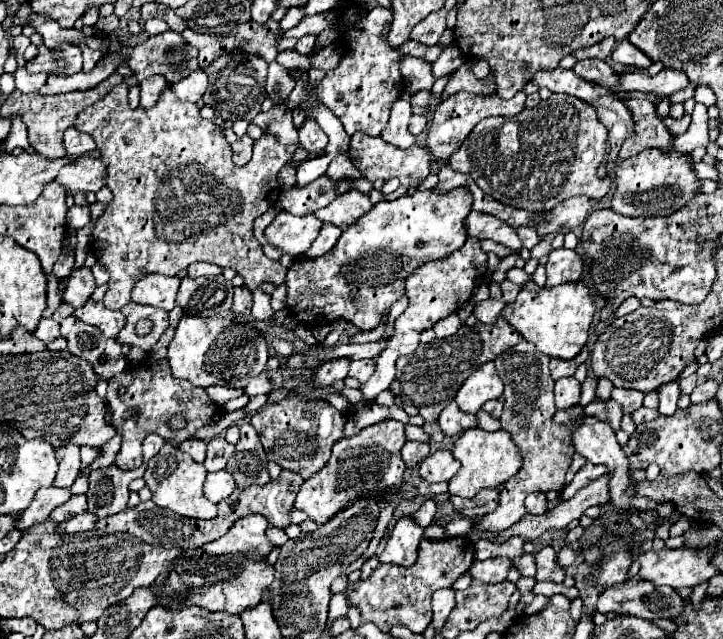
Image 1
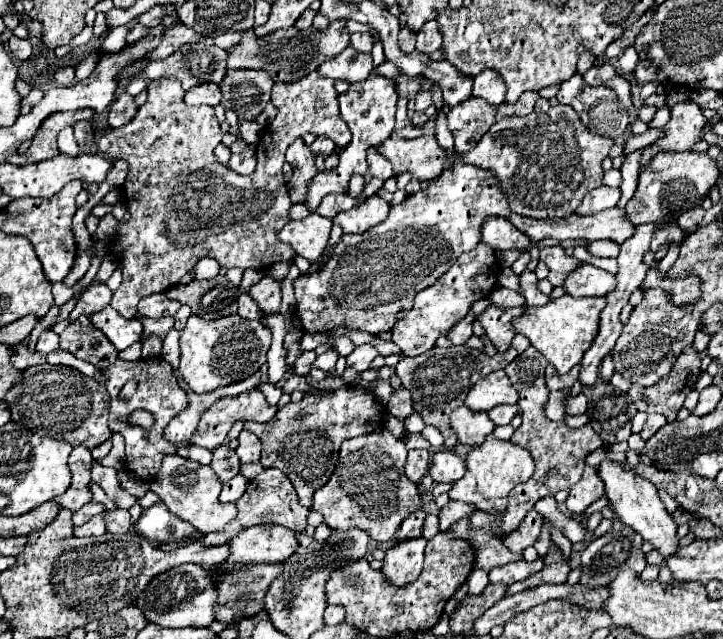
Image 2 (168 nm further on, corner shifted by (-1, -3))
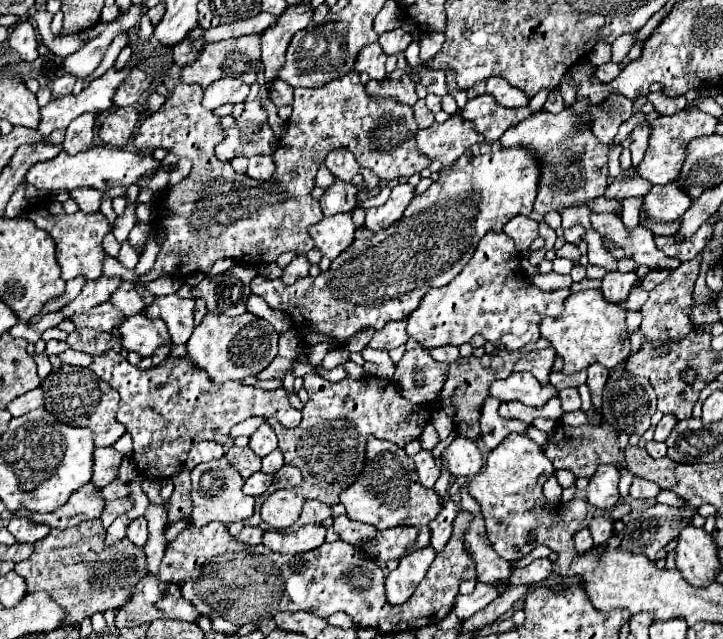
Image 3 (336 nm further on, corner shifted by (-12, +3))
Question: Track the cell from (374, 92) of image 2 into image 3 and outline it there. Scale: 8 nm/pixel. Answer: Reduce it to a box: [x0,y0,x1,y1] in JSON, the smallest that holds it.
[366,69,418,105]

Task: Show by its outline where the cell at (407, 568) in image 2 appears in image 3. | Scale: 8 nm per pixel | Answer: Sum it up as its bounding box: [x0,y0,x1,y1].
[386,545,436,605]

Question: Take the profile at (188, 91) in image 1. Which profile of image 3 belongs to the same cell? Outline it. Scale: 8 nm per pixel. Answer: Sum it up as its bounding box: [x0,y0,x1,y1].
[202,77,250,109]

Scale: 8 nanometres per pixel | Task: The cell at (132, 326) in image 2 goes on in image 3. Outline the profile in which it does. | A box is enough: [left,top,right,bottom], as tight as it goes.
[120,313,170,357]

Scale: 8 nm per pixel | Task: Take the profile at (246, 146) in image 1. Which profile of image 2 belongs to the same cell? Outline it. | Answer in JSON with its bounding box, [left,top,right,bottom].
[229,149,255,175]

